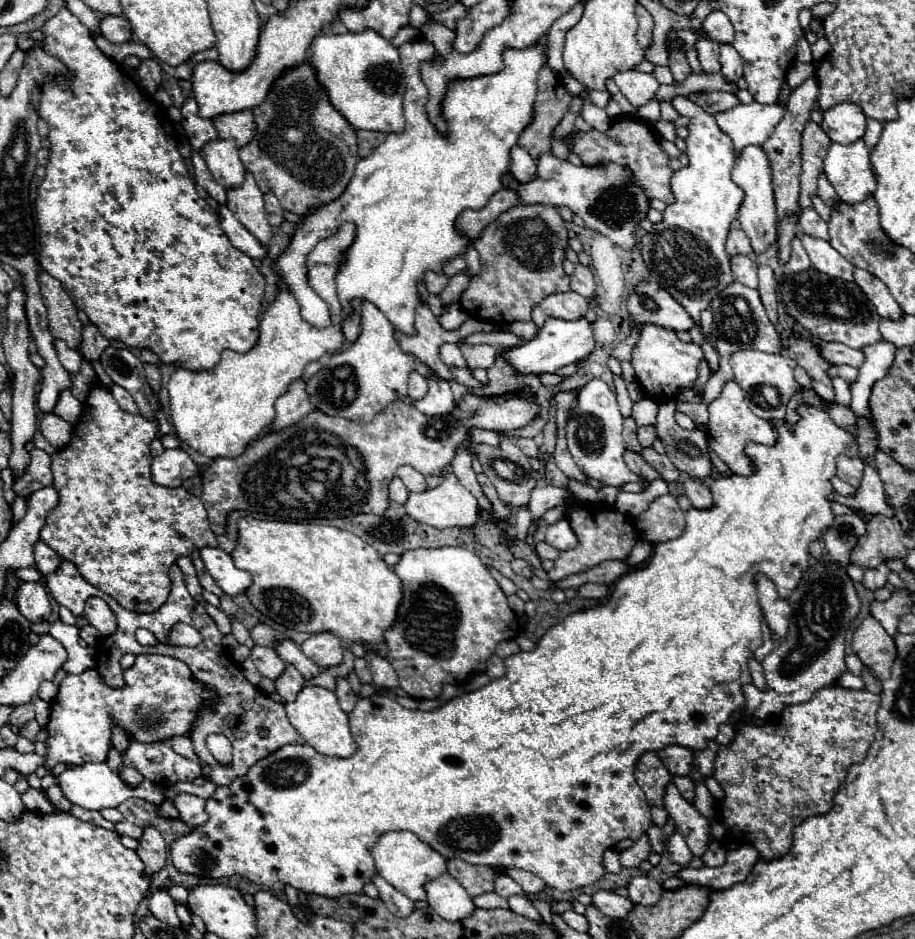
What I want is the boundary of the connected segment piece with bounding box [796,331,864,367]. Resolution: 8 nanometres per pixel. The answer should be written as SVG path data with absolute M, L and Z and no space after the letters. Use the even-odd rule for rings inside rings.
M798 331L796 337L798 337L798 339L808 339L810 343L814 343L814 347L818 349L818 353L820 353L828 363L860 367L860 363L864 361L862 351L850 349L850 347L846 347L846 345L842 345L842 343L828 343L828 341L822 341L822 339L814 339L808 331Z

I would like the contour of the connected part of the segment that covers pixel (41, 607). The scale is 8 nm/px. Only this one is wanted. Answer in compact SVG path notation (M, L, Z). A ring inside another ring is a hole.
M42 581L20 583L20 587L14 591L14 603L30 623L38 623L50 617L50 599Z

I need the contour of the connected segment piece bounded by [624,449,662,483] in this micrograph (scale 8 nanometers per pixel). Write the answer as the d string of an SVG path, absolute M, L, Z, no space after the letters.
M626 449L624 451L624 461L626 461L626 465L628 465L628 469L630 471L634 471L640 479L644 479L644 481L654 481L654 479L662 479L662 475L652 467L652 465L648 465L646 461L644 461L644 457L640 455L640 453L636 453L636 451L630 451L630 449Z

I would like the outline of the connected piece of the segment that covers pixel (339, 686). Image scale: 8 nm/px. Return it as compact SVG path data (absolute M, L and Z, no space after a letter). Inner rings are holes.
M338 677L338 679L336 679L336 695L338 695L340 707L342 707L346 713L350 713L350 711L354 709L354 705L356 705L358 697L356 697L356 693L352 691L352 687L348 685L348 681L346 681L344 677Z

